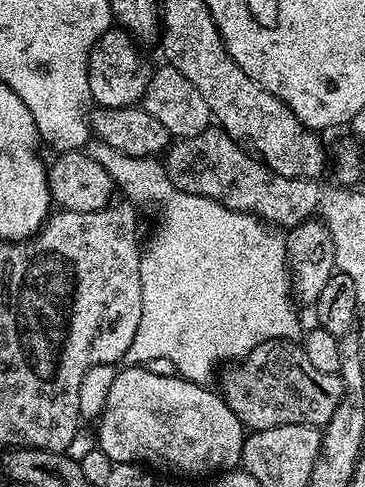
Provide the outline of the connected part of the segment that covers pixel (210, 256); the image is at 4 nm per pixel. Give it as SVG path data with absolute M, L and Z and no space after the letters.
M101 140L89 144L86 152L96 163L106 167L119 192L121 189L129 202L160 201L160 230L140 259L142 320L138 323L134 343L130 343L126 351L125 362L131 357L148 357L152 361L170 359L179 376L188 381L208 383L212 372L213 377L217 372L219 361L235 363L262 343L301 336L300 317L296 314L298 305L294 300L288 267L288 243L279 228L253 217L251 213L227 209L221 201L195 197L182 191L169 179L165 162L155 156L128 155Z

